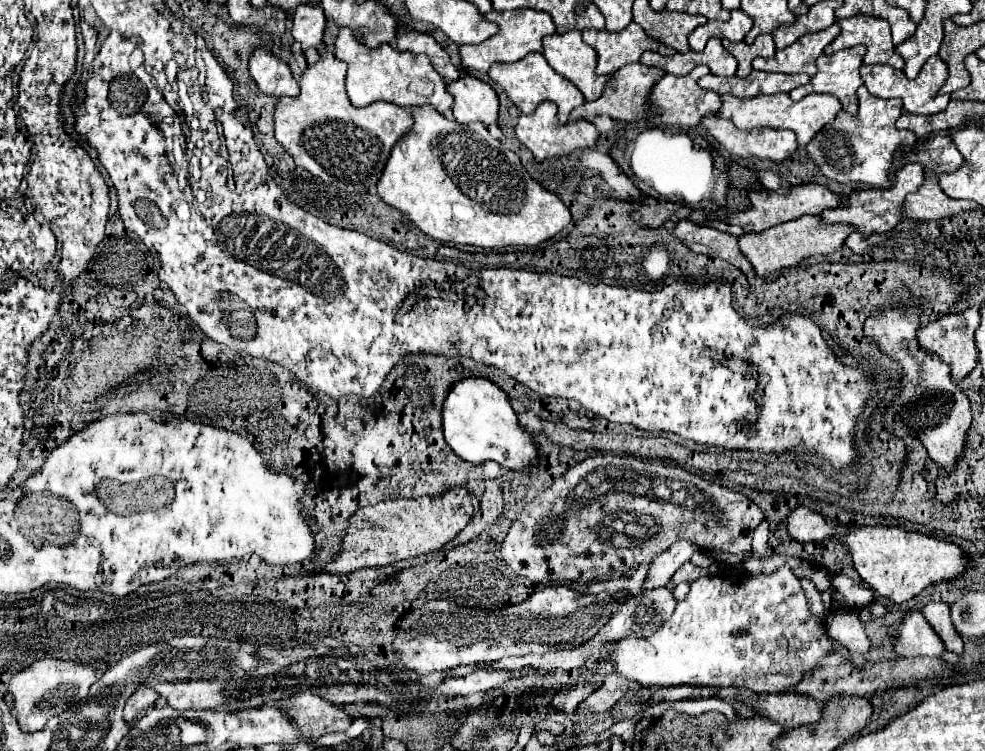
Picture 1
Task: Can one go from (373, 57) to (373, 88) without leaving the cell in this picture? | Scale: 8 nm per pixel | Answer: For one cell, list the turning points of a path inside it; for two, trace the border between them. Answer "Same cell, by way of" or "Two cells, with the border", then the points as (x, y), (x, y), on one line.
Same cell, by way of (374, 73)

